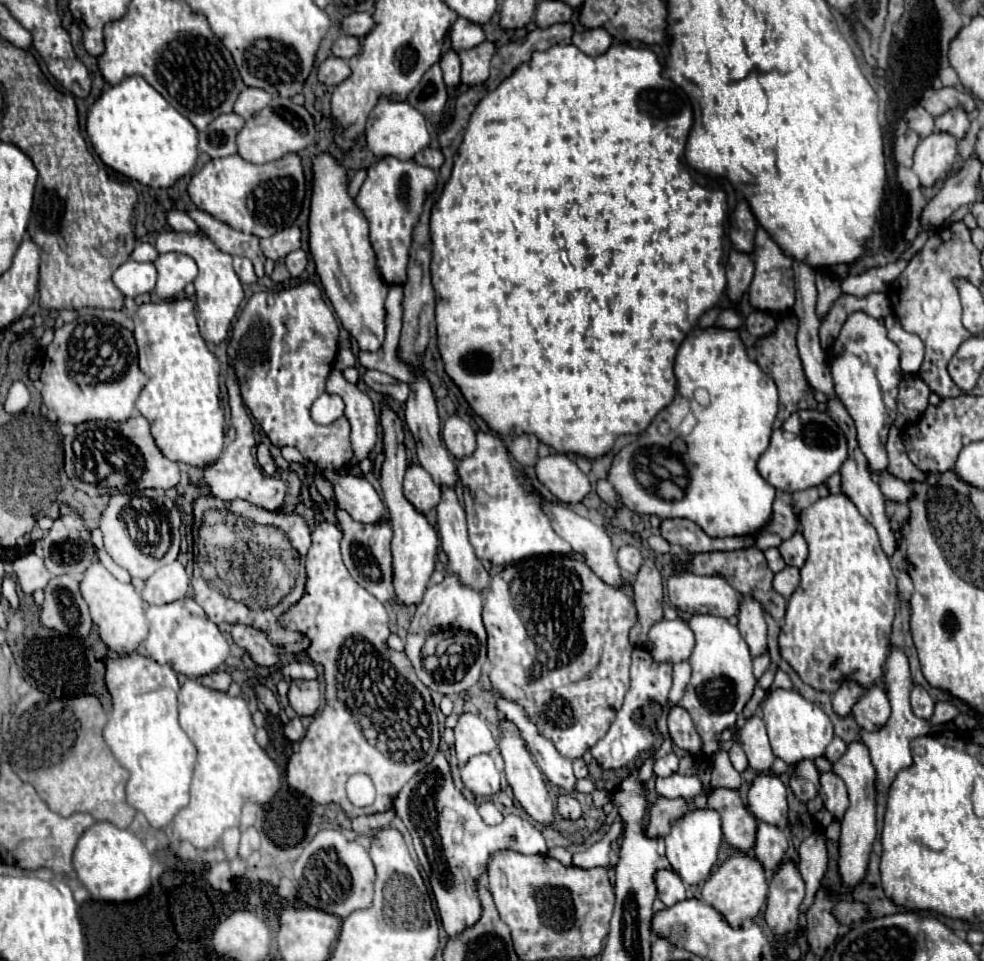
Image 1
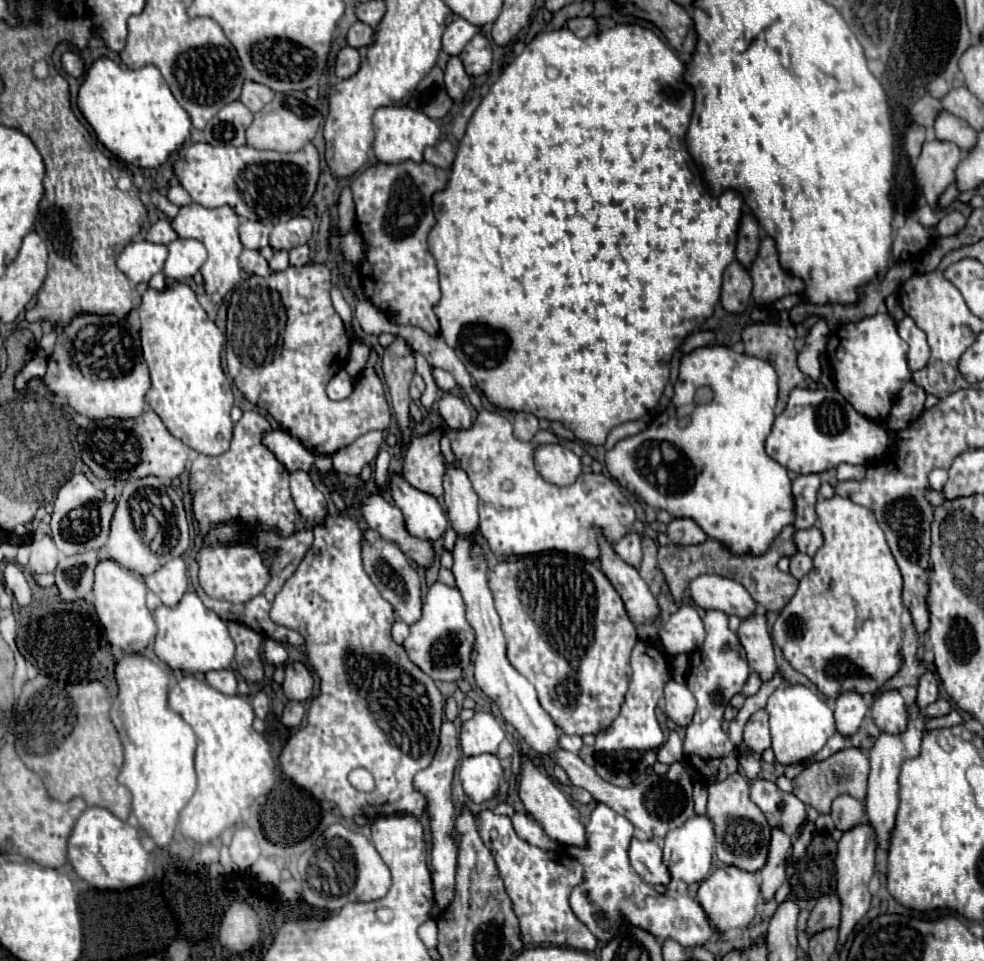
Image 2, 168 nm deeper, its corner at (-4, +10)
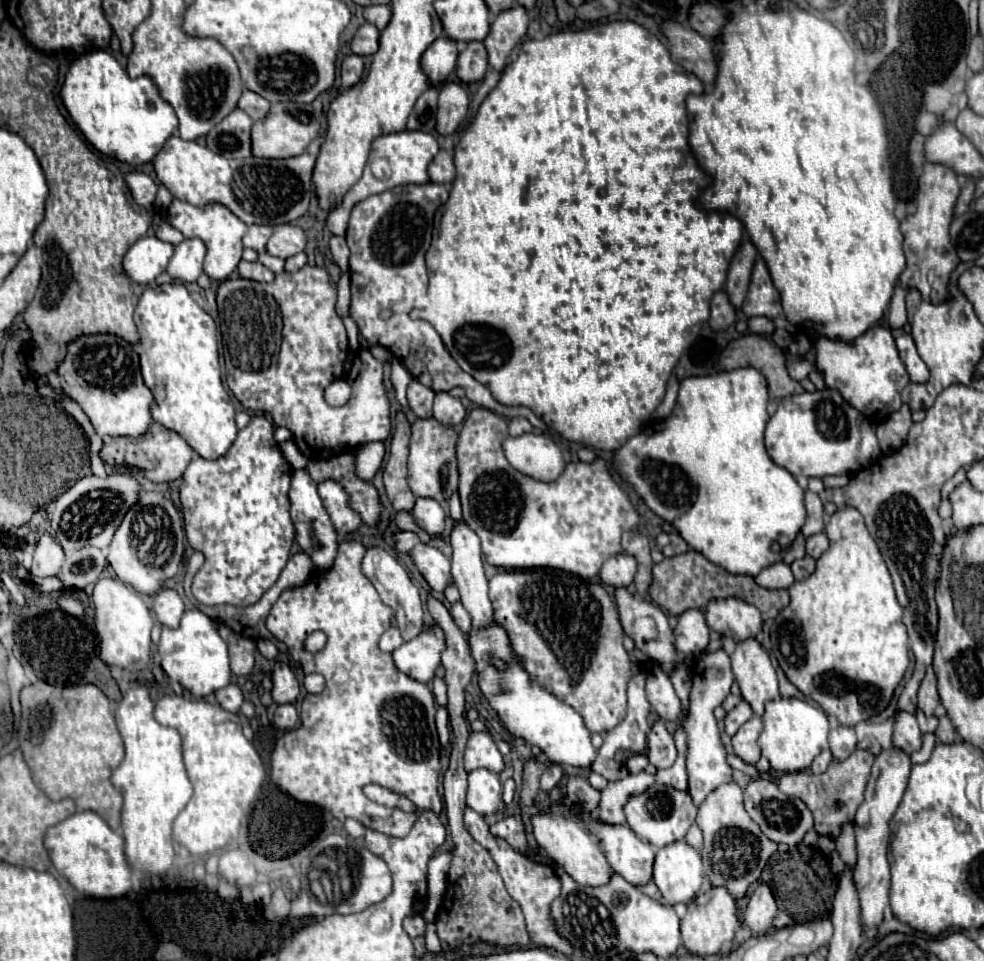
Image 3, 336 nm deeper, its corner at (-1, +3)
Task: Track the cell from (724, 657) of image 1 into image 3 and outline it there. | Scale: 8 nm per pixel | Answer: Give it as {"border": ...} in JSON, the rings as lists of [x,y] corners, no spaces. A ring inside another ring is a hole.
{"border":[[[724,649],[706,655],[694,665],[692,673],[692,691],[690,691],[690,713],[684,719],[684,729],[688,733],[688,757],[686,757],[686,771],[688,771],[688,793],[696,807],[720,785],[732,781],[732,767],[726,763],[726,749],[720,741],[720,729],[714,719],[714,709],[722,705],[726,695],[730,693],[730,685],[734,683],[734,675],[730,671],[730,657]]]}

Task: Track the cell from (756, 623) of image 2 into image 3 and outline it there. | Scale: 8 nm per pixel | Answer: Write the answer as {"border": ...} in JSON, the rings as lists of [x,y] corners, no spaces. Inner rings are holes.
{"border":[[[756,639],[738,643],[732,655],[732,673],[740,685],[742,699],[750,703],[754,715],[764,715],[764,705],[778,699],[778,679],[768,653]]]}

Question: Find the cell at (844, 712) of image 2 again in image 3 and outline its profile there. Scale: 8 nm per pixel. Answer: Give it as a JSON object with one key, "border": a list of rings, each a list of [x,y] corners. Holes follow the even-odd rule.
{"border":[[[838,727],[830,731],[830,751],[836,761],[844,761],[856,749],[856,735],[852,727]]]}

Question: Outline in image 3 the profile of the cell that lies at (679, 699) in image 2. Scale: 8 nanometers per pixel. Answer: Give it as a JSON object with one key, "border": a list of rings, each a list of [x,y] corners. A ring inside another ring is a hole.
{"border":[[[652,667],[646,679],[646,695],[654,711],[664,719],[664,721],[680,721],[682,719],[682,709],[680,709],[680,699],[674,693],[674,687],[668,679],[668,675],[660,667]]]}

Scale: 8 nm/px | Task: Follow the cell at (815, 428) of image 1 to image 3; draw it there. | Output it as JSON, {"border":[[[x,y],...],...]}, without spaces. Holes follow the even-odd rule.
{"border":[[[836,389],[784,397],[766,425],[766,451],[776,465],[804,477],[852,475],[880,457],[874,425],[848,405]]]}

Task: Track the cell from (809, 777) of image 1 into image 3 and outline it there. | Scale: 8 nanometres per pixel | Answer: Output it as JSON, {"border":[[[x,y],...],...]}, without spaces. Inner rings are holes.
{"border":[[[856,749],[842,763],[832,761],[828,771],[822,775],[814,775],[810,771],[784,773],[778,781],[778,787],[782,793],[792,795],[792,797],[800,797],[808,805],[808,809],[814,815],[814,829],[818,835],[826,835],[826,837],[836,839],[836,835],[840,835],[840,831],[842,831],[842,825],[852,823],[856,809],[864,801],[864,789],[866,789],[866,783],[870,779],[870,769],[872,769],[874,759],[876,757],[870,751]]]}

